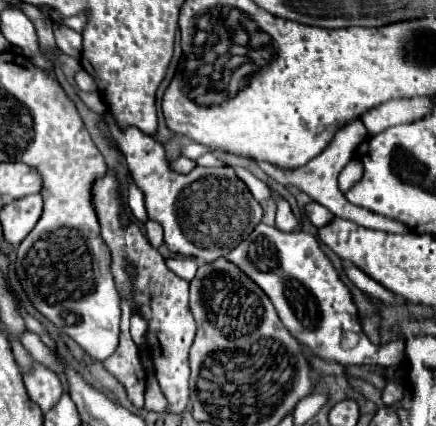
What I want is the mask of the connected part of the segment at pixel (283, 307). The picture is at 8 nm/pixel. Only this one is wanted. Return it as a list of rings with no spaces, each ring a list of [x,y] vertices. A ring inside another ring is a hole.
[[[259,224],[249,238],[229,252],[227,260],[235,262],[257,286],[261,286],[291,336],[315,356],[343,366],[367,364],[389,368],[401,364],[405,342],[391,340],[387,344],[371,344],[367,340],[351,294],[319,248],[315,236],[305,232],[281,232],[273,226]]]

